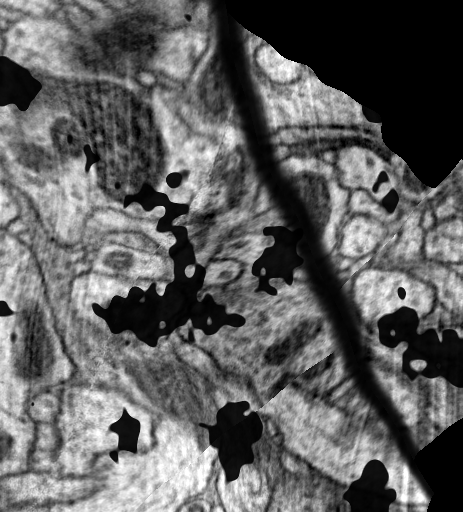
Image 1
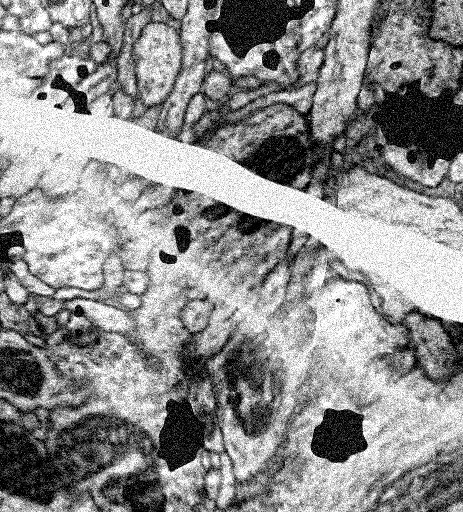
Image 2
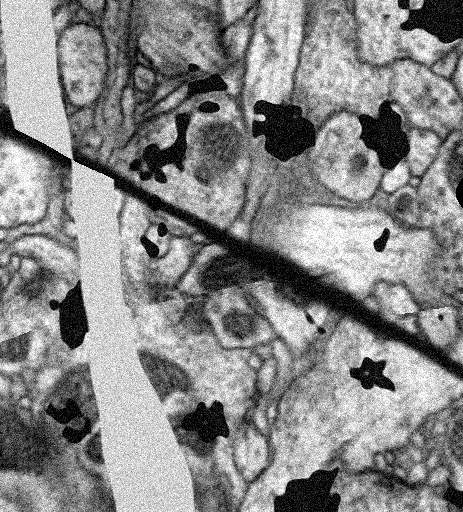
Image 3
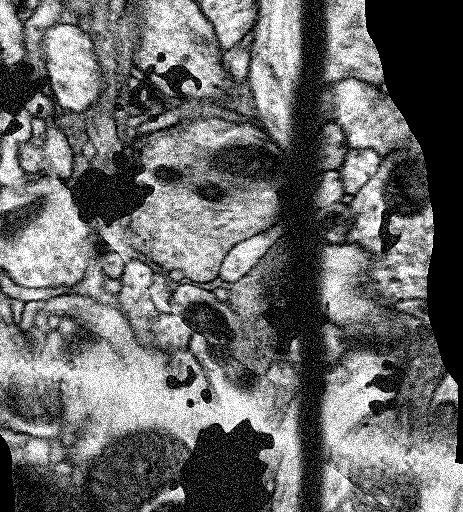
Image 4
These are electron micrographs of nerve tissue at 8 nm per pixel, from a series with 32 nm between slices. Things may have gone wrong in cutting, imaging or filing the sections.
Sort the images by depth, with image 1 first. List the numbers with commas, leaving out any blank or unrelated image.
1, 4, 3, 2

